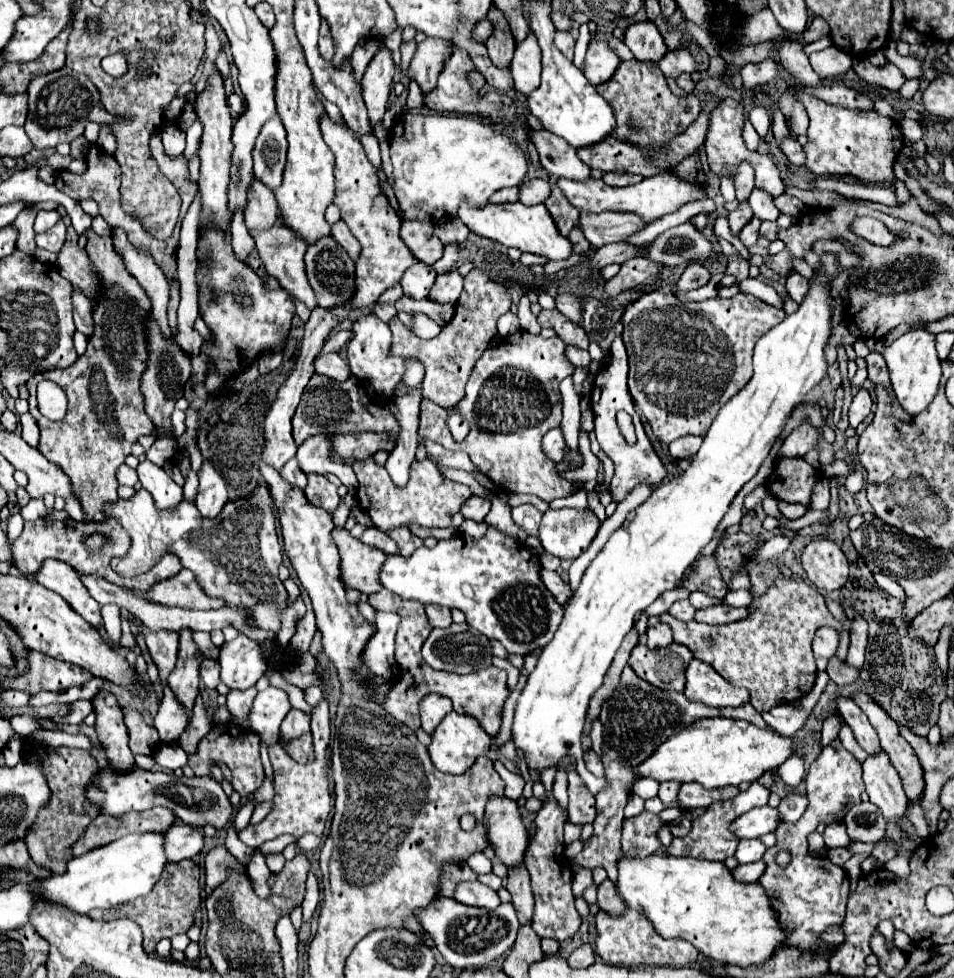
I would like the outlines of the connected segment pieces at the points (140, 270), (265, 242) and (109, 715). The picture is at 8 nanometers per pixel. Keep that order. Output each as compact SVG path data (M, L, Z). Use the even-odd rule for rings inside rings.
M113 228L113 244L115 244L115 250L123 254L123 260L127 262L127 268L131 270L131 274L135 274L135 278L143 282L143 288L147 288L147 296L151 296L151 304L153 304L153 316L161 334L167 340L173 340L173 334L167 322L169 282L163 270L159 270L159 264L153 260L149 250L137 248L129 242L127 232L123 228Z
M279 216L277 222L267 230L267 232L251 232L251 236L255 238L255 244L257 244L257 252L261 256L261 262L265 264L269 276L275 276L279 280L279 284L291 292L297 300L305 302L309 308L315 308L315 294L307 282L307 276L305 276L305 264L303 264L303 254L305 254L305 248L307 244L303 242L303 238L291 230L289 226L285 226L283 218Z
M103 690L91 702L97 714L95 728L103 748L107 750L107 760L111 762L111 766L119 766L121 770L131 770L131 766L135 766L135 760L133 760L133 752L129 750L123 712L115 696Z

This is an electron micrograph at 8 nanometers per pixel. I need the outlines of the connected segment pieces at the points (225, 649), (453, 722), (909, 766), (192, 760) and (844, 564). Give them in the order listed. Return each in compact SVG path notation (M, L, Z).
M239 634L233 642L225 642L219 652L221 682L231 690L247 690L265 674L267 660L261 656L257 642Z
M455 712L443 718L443 722L435 728L431 738L433 738L433 742L429 744L431 762L435 764L437 770L445 774L465 774L479 756L489 752L489 744L491 744L489 736L479 728L479 724L475 724L469 716L461 716Z
M865 690L855 692L853 702L867 714L871 726L877 730L881 738L881 748L887 750L891 762L895 764L895 770L899 772L903 780L903 788L909 800L919 800L919 794L923 792L923 770L921 764L909 746L909 742L899 734L897 722L873 700L873 696Z
M233 722L215 724L213 730L199 742L197 752L189 756L189 766L193 768L193 772L197 776L209 776L211 768L217 766L218 762L225 764L230 769L233 789L241 796L247 796L253 790L257 790L265 780L265 772L263 772L261 758L259 758L259 736L255 732L251 732L249 728L241 728Z
M813 540L803 548L801 564L811 584L823 592L839 590L849 578L849 562L833 540Z

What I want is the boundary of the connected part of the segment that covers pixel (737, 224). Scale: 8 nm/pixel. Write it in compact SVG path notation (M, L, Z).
M741 202L739 208L733 210L733 212L729 212L729 216L727 216L731 232L733 232L733 234L739 234L739 230L741 230L751 218L753 218L753 210L751 210L751 206L749 206L747 202Z

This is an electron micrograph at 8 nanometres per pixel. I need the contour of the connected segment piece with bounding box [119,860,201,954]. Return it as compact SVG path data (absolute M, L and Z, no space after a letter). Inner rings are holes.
M183 860L177 864L165 864L159 882L153 886L153 896L157 906L147 906L147 896L137 898L119 908L119 916L135 920L145 934L143 948L147 954L155 954L155 946L161 938L171 938L175 934L185 934L195 924L195 912L201 910L201 886L199 886L199 866L193 860Z

